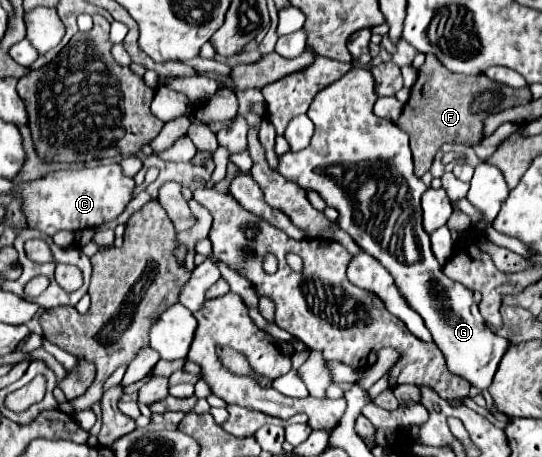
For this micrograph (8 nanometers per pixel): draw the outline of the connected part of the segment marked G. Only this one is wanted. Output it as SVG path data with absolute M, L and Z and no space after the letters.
M350 69L342 79L330 83L310 103L310 109L306 115L314 123L314 137L310 145L298 153L284 153L278 155L278 167L276 171L286 177L288 181L300 185L304 191L316 191L326 205L334 207L340 217L340 227L354 239L354 243L374 259L382 263L382 267L394 277L394 283L404 295L406 303L424 319L426 327L432 333L434 343L444 353L448 369L464 379L468 379L478 389L488 389L500 357L506 353L506 347L510 345L508 339L492 333L478 313L478 305L472 299L472 291L468 291L464 285L450 281L446 275L440 273L440 265L430 249L430 237L422 229L422 209L420 209L420 197L428 189L416 175L412 167L412 153L408 147L408 135L394 125L392 121L386 121L378 115L374 115L374 103L376 103L376 81L374 75L366 69Z

